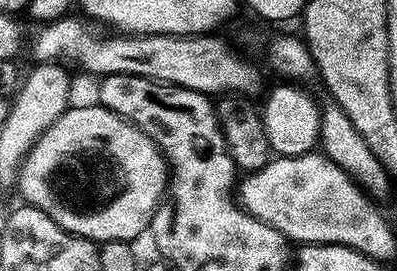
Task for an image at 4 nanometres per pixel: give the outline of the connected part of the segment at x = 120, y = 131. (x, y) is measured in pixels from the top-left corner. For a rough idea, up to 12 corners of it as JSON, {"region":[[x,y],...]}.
{"region":[[73,106],[18,191],[71,235],[147,236],[169,187],[156,143]]}

